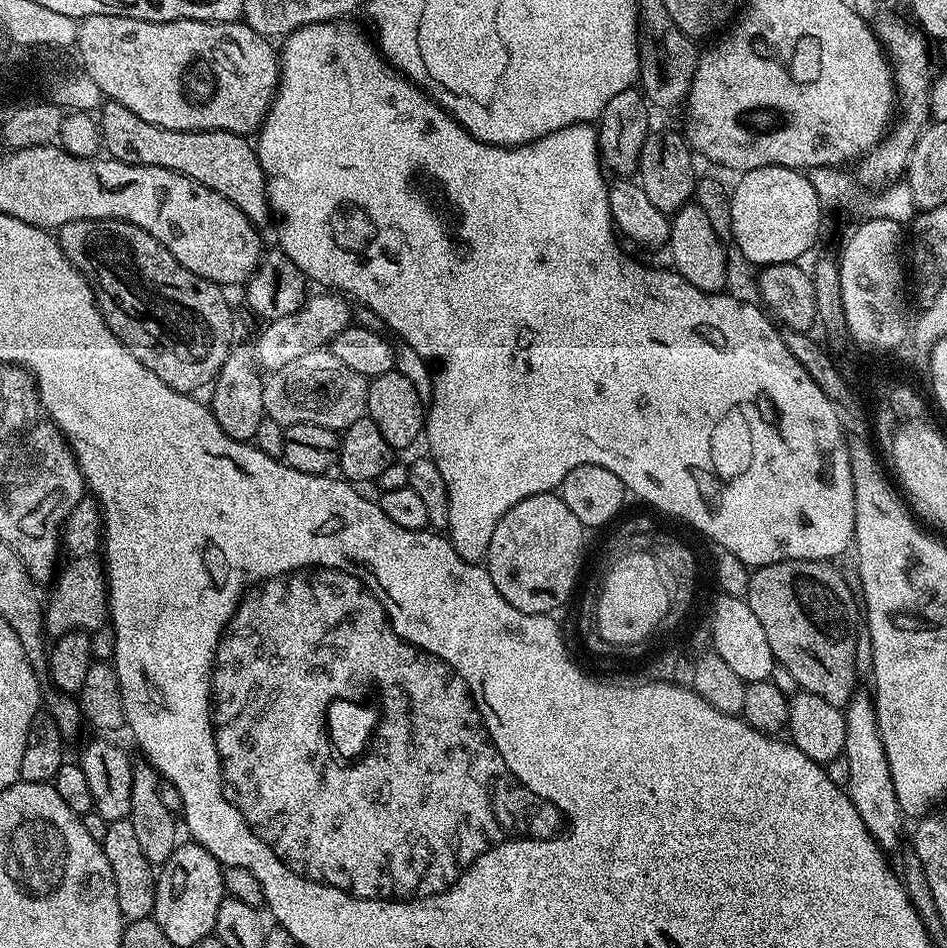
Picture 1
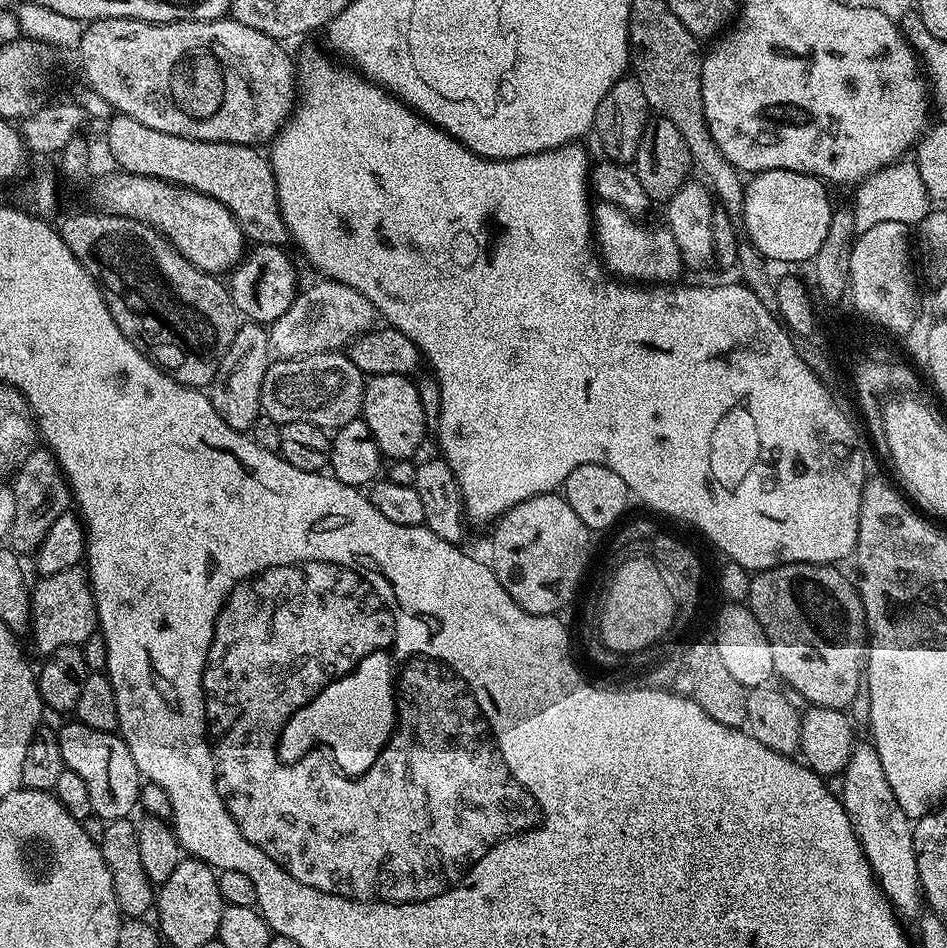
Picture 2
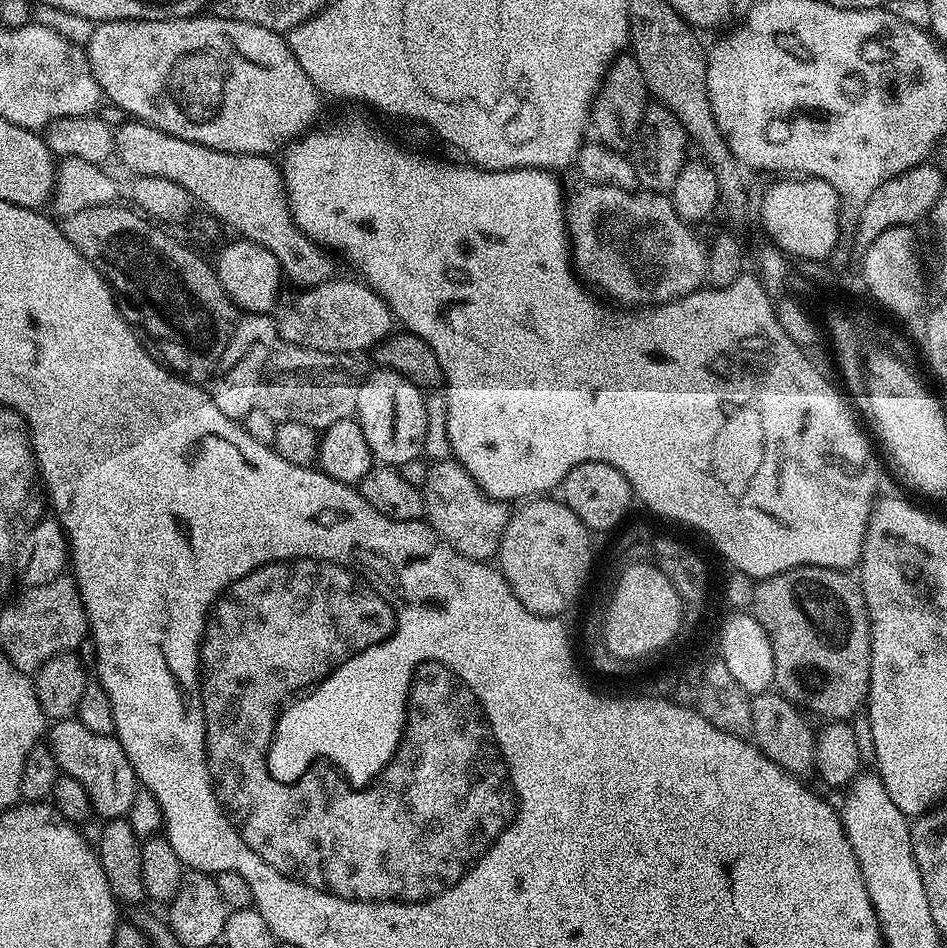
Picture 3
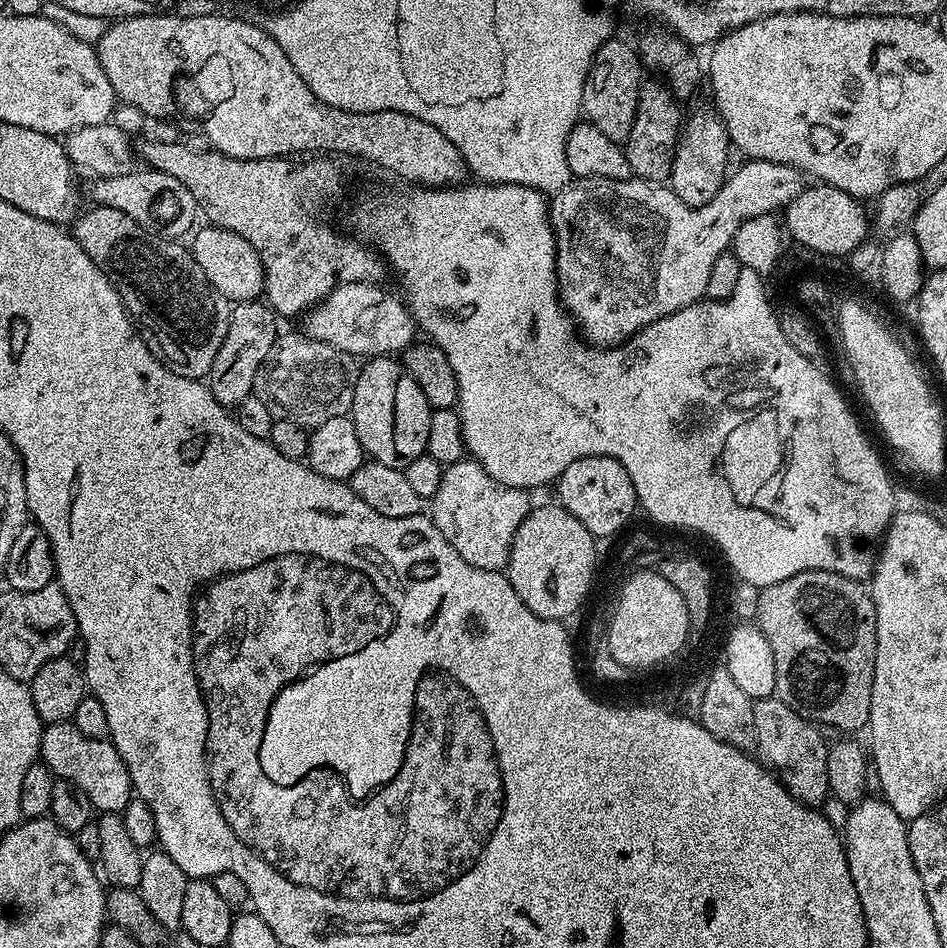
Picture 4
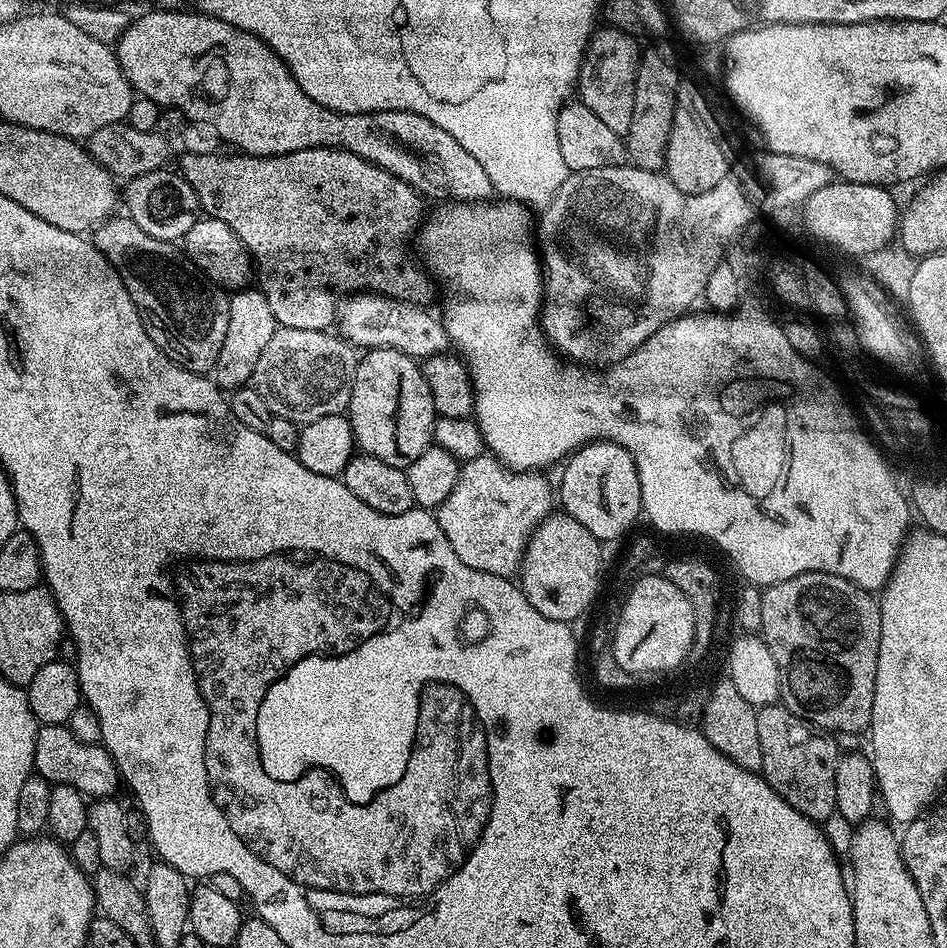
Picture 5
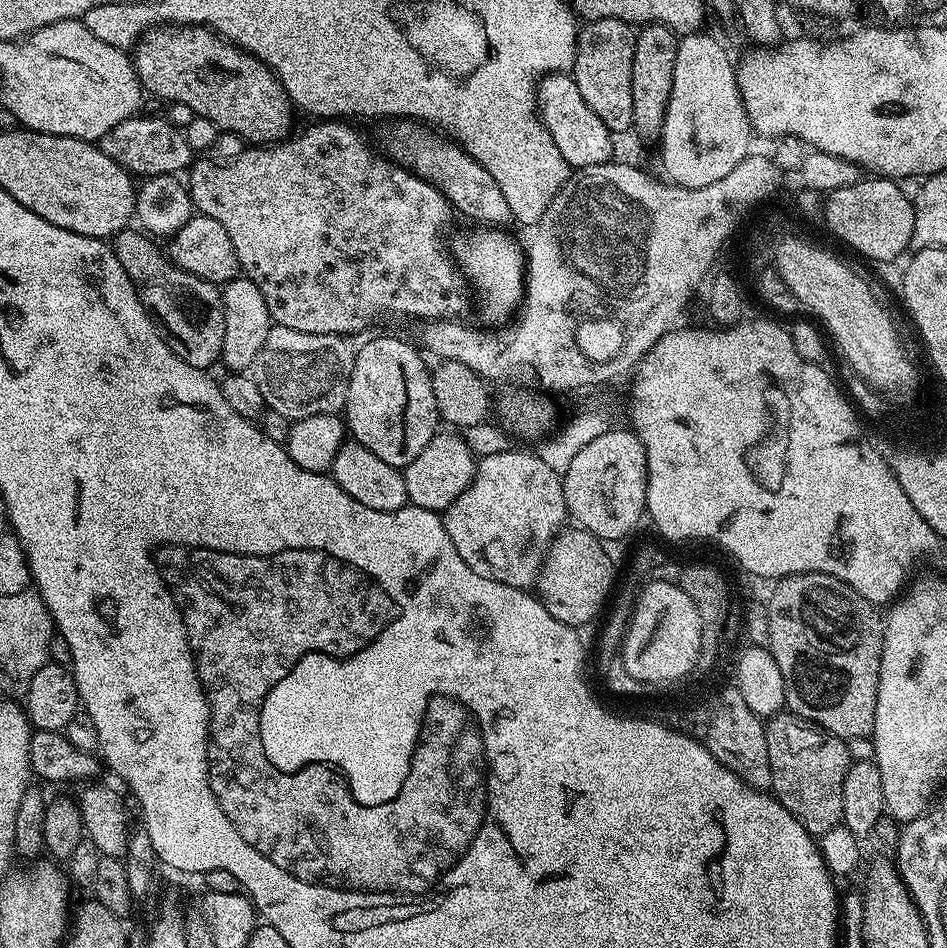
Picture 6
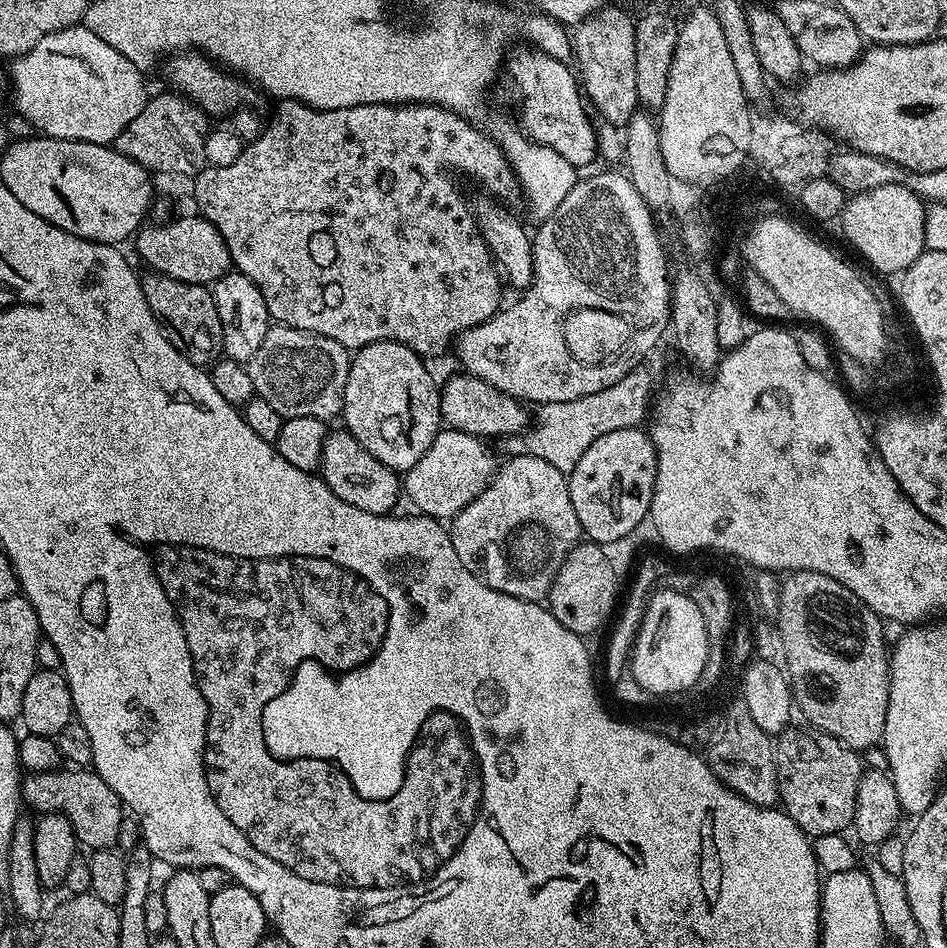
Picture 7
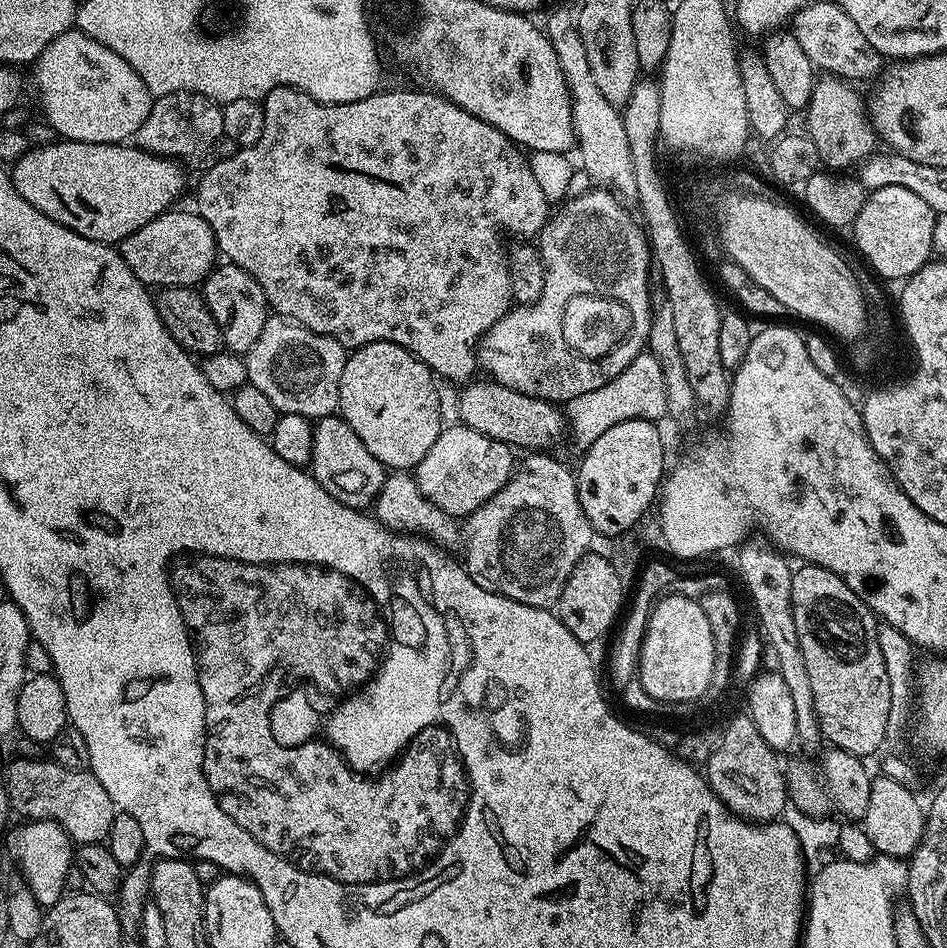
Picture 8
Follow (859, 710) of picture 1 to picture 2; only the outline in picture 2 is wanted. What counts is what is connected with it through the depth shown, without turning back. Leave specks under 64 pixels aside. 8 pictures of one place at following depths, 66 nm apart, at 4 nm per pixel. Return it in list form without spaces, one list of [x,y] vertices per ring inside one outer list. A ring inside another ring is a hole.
[[[871,742],[856,743],[842,775],[844,785],[839,797],[840,803],[850,818],[860,848],[866,854],[884,896],[896,909],[897,916],[919,917],[922,912],[922,893],[912,841],[914,824],[902,810],[902,806],[898,806],[898,798],[894,798],[890,782],[886,782],[886,770],[882,770],[882,758],[878,758],[876,745]]]

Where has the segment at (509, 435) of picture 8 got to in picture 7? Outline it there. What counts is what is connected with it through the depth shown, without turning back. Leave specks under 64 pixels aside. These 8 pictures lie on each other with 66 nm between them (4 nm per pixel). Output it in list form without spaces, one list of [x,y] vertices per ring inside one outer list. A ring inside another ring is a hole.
[[[463,370],[457,373],[457,376],[450,377],[445,384],[443,381],[440,388],[440,415],[447,427],[457,428],[459,432],[481,438],[509,436],[529,427],[529,409],[521,401],[515,400],[510,394],[499,392],[482,378],[469,376]]]

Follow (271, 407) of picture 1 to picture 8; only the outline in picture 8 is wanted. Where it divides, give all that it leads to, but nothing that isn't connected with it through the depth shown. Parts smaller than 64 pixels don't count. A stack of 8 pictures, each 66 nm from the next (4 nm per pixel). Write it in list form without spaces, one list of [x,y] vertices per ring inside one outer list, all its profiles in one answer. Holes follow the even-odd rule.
[[[272,314],[262,326],[258,340],[246,353],[247,383],[258,386],[258,390],[262,390],[262,394],[266,394],[270,402],[274,402],[276,411],[281,414],[289,412],[309,418],[330,416],[337,411],[340,403],[340,383],[345,359],[346,349],[337,337],[323,336],[309,328],[301,328],[299,324],[279,314]]]

